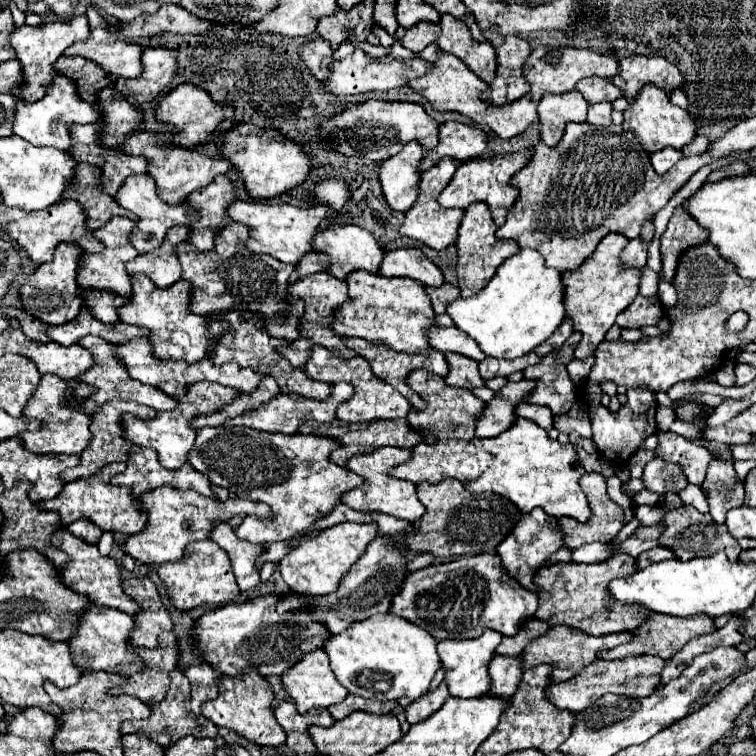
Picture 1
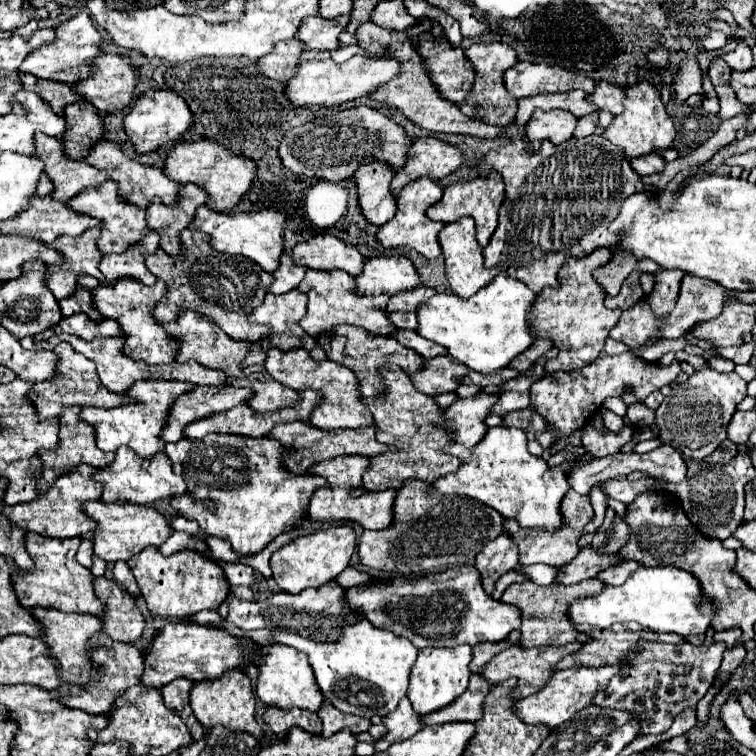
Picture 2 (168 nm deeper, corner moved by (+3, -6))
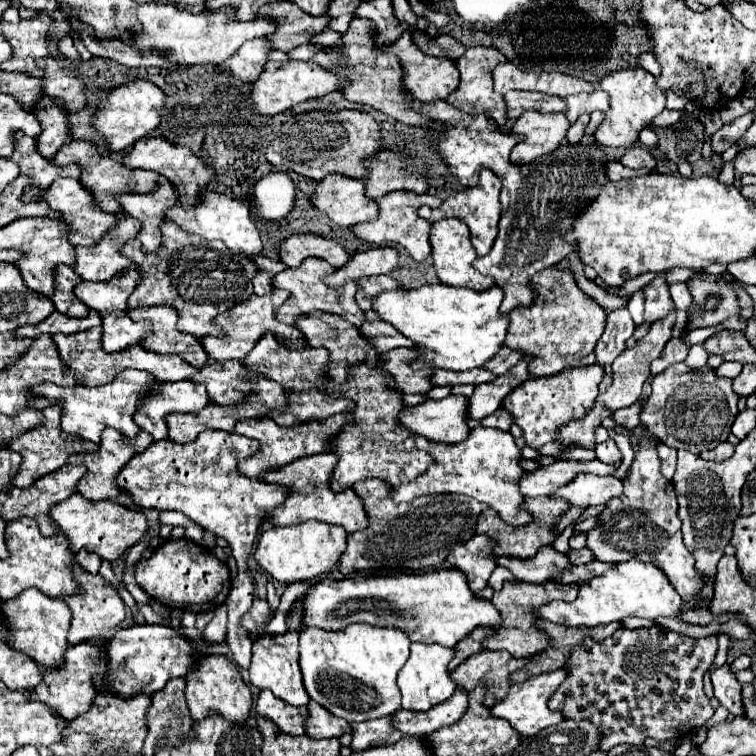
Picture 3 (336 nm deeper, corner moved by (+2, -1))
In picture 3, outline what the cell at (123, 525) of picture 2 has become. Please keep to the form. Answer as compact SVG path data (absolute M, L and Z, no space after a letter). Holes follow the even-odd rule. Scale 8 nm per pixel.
M74 493L72 497L54 505L50 515L58 523L58 527L68 535L72 551L86 547L88 551L100 555L106 561L116 561L118 557L122 557L130 547L140 543L140 539L148 531L148 519L140 509L130 509L130 507L118 505L114 501L96 501L94 503L86 497L82 497L80 493Z

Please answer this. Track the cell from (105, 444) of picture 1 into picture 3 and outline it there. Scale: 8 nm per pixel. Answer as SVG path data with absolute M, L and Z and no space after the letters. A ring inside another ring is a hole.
M50 405L42 411L46 415L46 421L42 427L38 429L32 429L24 435L20 435L18 439L12 439L10 441L10 449L12 451L18 451L22 455L22 469L20 473L12 479L12 485L14 487L30 487L36 479L40 479L42 475L46 473L52 473L56 471L58 467L62 467L70 455L74 453L90 453L90 451L98 451L98 445L90 443L90 441L84 441L84 439L78 439L76 435L64 435L64 431L60 429L60 419L62 419L62 411L60 411L60 405Z

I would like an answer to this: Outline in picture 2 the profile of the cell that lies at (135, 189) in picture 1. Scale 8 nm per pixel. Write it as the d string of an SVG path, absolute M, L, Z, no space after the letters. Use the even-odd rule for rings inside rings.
M107 180L105 184L97 186L97 188L85 188L81 190L75 198L67 200L65 206L73 212L91 216L101 220L101 236L97 240L97 248L103 254L111 254L111 252L125 252L125 248L129 248L129 244L137 242L145 232L145 210L141 208L133 208L131 204L121 204L121 200L117 200L117 186Z

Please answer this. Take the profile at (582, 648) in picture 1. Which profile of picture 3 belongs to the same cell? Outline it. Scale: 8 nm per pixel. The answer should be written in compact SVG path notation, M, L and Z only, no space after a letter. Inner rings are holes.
M480 651L456 667L452 671L452 679L466 691L472 691L476 685L484 685L488 689L484 705L492 707L508 695L510 675L518 671L522 663L526 663L526 659L514 659L506 651Z

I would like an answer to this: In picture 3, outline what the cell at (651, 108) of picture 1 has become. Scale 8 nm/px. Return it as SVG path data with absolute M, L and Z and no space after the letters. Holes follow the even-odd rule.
M620 69L610 73L600 83L600 89L604 89L610 95L610 109L606 111L606 119L594 133L596 143L604 147L626 147L626 149L638 143L640 131L650 127L652 119L660 115L666 107L666 95L664 91L658 91L658 87L654 87L654 79L656 77L644 69Z

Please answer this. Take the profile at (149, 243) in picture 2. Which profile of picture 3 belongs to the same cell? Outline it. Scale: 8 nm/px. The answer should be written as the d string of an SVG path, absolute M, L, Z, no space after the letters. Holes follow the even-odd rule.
M124 217L118 221L116 229L110 231L98 245L94 247L76 247L76 267L78 275L86 281L110 281L116 273L138 267L130 263L128 257L120 253L124 243L128 239L134 239L138 231L142 229L142 223L134 217Z

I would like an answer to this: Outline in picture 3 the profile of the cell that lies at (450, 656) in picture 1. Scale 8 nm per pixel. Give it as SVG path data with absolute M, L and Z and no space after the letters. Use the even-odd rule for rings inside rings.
M412 643L410 657L406 665L400 669L398 687L402 691L402 707L410 711L428 711L430 707L446 701L454 693L454 681L450 679L448 663L454 657L454 649L446 649L442 645L426 645L426 643Z

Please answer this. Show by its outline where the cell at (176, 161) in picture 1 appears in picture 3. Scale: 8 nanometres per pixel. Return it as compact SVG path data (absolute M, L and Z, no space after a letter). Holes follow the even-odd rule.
M70 141L66 143L54 159L56 165L68 165L68 163L78 163L82 167L82 177L80 183L84 187L88 187L96 199L96 203L110 213L118 213L122 211L122 205L116 201L116 195L122 193L146 193L146 191L154 191L158 189L158 179L160 175L156 171L142 171L142 169L128 169L126 165L118 163L116 159L112 159L110 155L102 155L98 151L96 143L90 141Z

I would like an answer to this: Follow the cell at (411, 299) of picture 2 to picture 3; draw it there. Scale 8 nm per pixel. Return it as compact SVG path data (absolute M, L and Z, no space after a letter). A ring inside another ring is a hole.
M368 277L368 279L360 279L358 283L358 293L356 293L356 301L358 305L368 311L372 307L372 301L374 301L374 295L380 295L382 291L388 291L388 289L396 289L398 287L398 281L394 281L392 277Z

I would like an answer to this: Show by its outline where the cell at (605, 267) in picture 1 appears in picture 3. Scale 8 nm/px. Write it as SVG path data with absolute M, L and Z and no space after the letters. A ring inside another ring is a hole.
M556 265L542 269L536 275L534 285L538 289L536 303L518 307L510 313L506 345L534 357L528 365L530 375L548 377L570 367L570 361L580 361L594 351L606 325L606 311L578 289L570 271L558 271Z

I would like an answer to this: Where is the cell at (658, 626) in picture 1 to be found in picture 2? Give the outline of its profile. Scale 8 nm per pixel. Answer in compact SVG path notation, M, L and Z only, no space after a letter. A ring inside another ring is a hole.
M581 624L575 626L577 632L587 634L591 640L587 640L577 652L565 656L563 660L559 660L553 670L565 670L571 666L605 666L605 664L619 664L619 660L629 652L629 648L633 648L633 644L637 644L637 640L647 638L653 642L685 642L681 636L677 634L657 634L657 632L613 632L607 630L603 632L597 626L589 626L589 624Z

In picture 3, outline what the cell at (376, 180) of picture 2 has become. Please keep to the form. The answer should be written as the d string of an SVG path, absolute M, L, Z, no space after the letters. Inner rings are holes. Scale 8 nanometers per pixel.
M328 175L318 183L314 205L342 227L354 227L378 217L378 203L366 195L364 179Z

